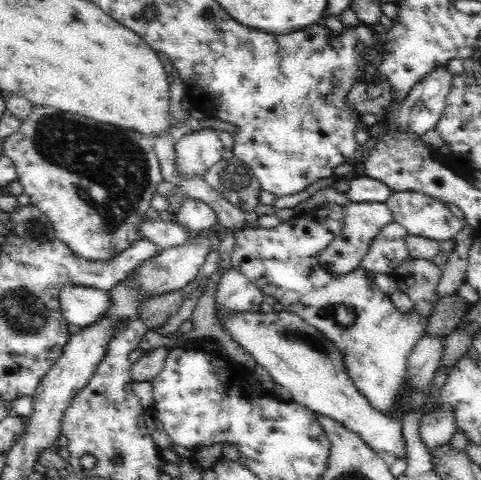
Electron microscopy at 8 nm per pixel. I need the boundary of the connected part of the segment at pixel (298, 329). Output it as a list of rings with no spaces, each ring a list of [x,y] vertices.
[[[283,309],[279,313],[228,316],[223,328],[269,372],[275,385],[290,392],[294,402],[307,406],[319,416],[339,422],[386,460],[407,460],[408,444],[402,432],[402,421],[372,407],[348,375],[343,352],[312,323]]]

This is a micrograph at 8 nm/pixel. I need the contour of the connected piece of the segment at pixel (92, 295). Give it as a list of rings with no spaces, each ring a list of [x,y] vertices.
[[[65,282],[57,290],[62,316],[80,328],[99,319],[109,307],[107,291]]]

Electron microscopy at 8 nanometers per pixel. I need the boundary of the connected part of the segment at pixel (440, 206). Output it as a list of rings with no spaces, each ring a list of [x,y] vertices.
[[[415,190],[392,192],[385,203],[392,211],[393,220],[404,226],[410,236],[422,236],[440,243],[454,240],[464,230],[465,219],[454,216],[442,199],[435,199],[426,193]]]

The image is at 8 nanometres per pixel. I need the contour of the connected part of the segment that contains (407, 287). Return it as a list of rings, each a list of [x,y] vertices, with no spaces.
[[[409,256],[394,268],[390,276],[396,282],[397,290],[412,299],[413,311],[428,317],[438,302],[438,282],[442,272],[442,267],[434,264],[434,261]]]

